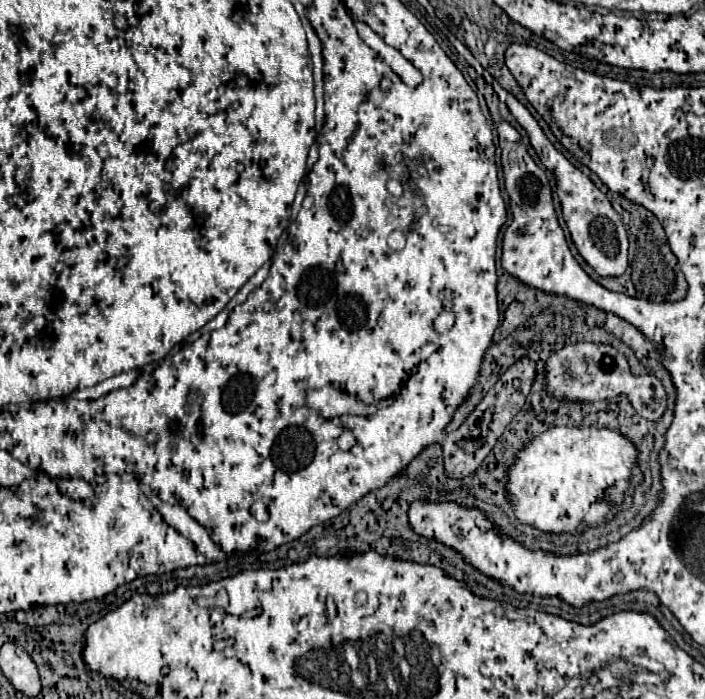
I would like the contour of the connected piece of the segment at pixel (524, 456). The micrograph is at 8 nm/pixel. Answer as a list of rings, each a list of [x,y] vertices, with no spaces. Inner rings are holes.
[[[549,428],[517,454],[517,462],[509,468],[507,492],[517,520],[539,530],[563,532],[567,518],[583,516],[609,484],[627,480],[633,470],[637,470],[637,450],[615,430]]]

